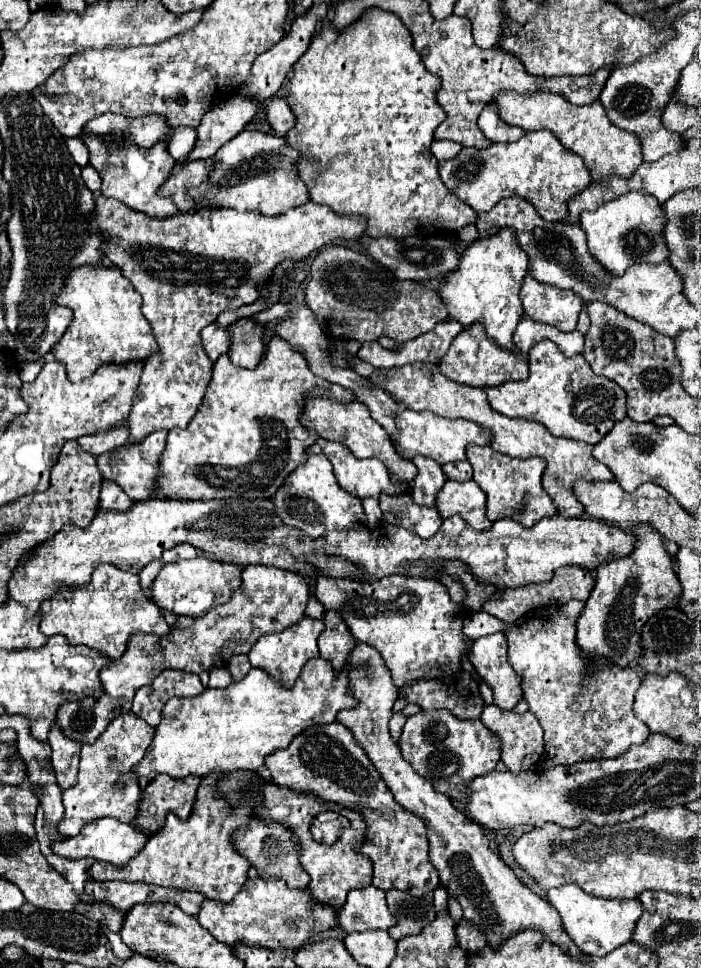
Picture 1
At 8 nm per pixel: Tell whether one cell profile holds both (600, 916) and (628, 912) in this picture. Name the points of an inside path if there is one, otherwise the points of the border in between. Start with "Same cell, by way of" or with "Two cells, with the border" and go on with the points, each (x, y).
Same cell, by way of (626, 915)

